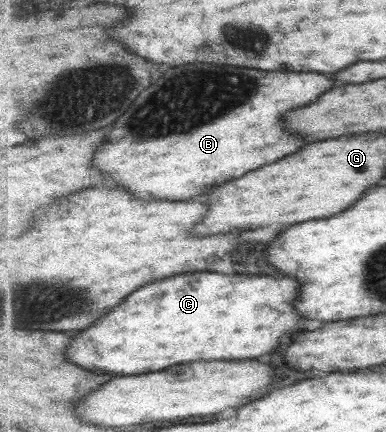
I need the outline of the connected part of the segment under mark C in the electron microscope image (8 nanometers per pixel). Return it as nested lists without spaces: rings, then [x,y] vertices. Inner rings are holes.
[[[197,272],[159,280],[139,288],[125,300],[125,304],[119,304],[101,318],[95,328],[81,332],[67,350],[67,356],[91,372],[111,377],[159,372],[181,362],[259,358],[263,354],[271,354],[281,344],[283,336],[301,332],[305,318],[293,308],[293,302],[299,296],[299,286],[299,280],[289,276],[277,280],[275,276],[227,276],[219,272]]]

